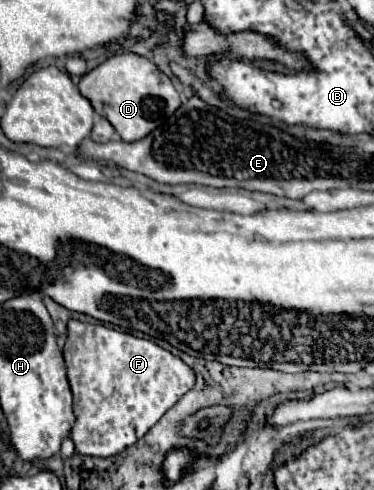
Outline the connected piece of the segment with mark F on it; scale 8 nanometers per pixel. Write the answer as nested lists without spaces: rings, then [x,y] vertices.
[[[75,319],[67,323],[65,365],[75,413],[71,437],[81,455],[121,453],[141,439],[195,383],[193,369],[151,339]]]

